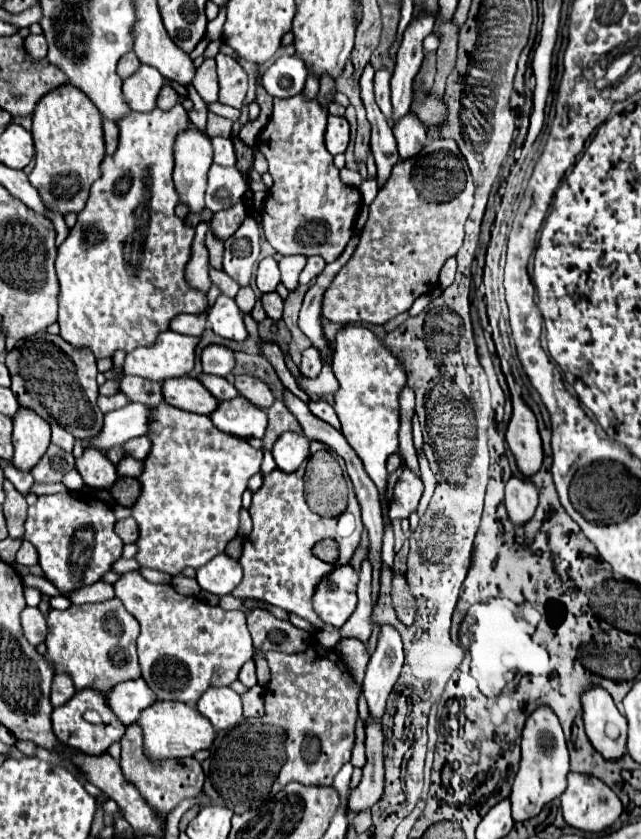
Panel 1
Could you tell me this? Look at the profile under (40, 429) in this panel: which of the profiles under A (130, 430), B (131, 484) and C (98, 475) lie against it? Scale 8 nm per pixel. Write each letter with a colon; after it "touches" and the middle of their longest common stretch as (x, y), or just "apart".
A: apart
B: apart
C: apart

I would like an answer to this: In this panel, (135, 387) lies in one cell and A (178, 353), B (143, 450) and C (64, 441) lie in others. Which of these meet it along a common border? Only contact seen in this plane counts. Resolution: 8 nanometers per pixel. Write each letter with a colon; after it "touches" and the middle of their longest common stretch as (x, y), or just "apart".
A: touches (143, 378)
B: apart
C: apart

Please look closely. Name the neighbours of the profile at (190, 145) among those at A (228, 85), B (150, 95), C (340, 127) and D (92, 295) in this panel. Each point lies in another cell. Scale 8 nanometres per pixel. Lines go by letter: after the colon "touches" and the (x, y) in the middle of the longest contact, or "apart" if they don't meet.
A: apart
B: apart
C: apart
D: touches (173, 162)

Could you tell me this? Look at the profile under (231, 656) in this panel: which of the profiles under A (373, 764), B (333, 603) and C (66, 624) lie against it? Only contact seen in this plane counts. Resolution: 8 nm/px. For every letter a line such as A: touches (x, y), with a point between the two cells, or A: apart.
A: apart
B: apart
C: touches (138, 633)

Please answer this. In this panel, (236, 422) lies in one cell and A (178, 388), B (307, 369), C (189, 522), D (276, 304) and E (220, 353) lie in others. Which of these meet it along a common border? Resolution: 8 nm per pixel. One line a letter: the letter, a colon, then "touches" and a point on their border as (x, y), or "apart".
A: touches (214, 409)
B: apart
C: touches (224, 431)
D: apart
E: apart

